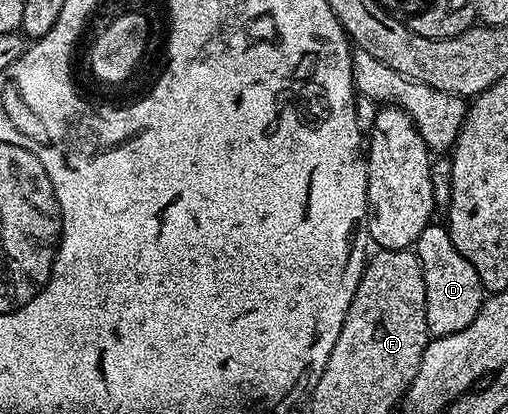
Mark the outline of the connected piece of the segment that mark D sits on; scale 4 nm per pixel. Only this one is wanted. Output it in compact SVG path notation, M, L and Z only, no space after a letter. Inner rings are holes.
M430 223L419 235L415 252L423 271L427 327L433 337L442 337L455 335L455 331L463 331L463 327L473 322L487 294L481 287L479 275L475 275L475 267L471 267L471 263L459 255L455 243L451 243L448 228L444 224L437 224Z

